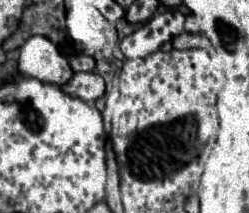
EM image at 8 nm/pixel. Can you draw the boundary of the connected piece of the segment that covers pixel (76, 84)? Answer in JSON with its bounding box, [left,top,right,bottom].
[62,73,106,103]

